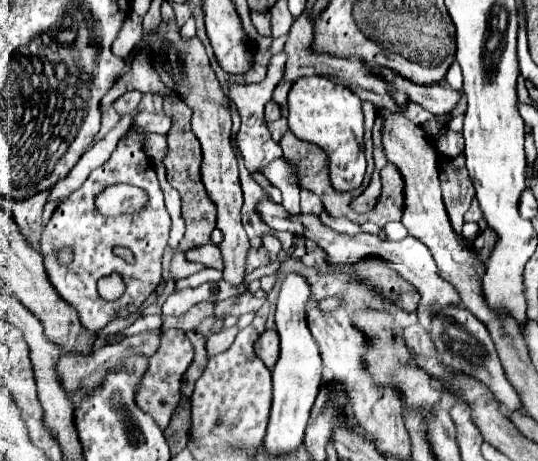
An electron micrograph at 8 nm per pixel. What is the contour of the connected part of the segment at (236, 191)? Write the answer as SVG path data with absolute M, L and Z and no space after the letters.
M160 23L158 35L150 39L150 47L154 47L158 63L158 75L166 83L166 87L180 93L182 101L192 109L192 133L202 143L202 181L210 195L210 199L218 207L218 229L222 229L224 239L218 245L224 255L224 281L232 285L240 285L246 275L246 255L248 255L248 237L240 223L240 209L242 209L242 189L238 181L238 165L236 155L230 143L232 131L232 115L228 97L224 95L212 67L204 45L198 37L182 39L180 29L176 23Z

